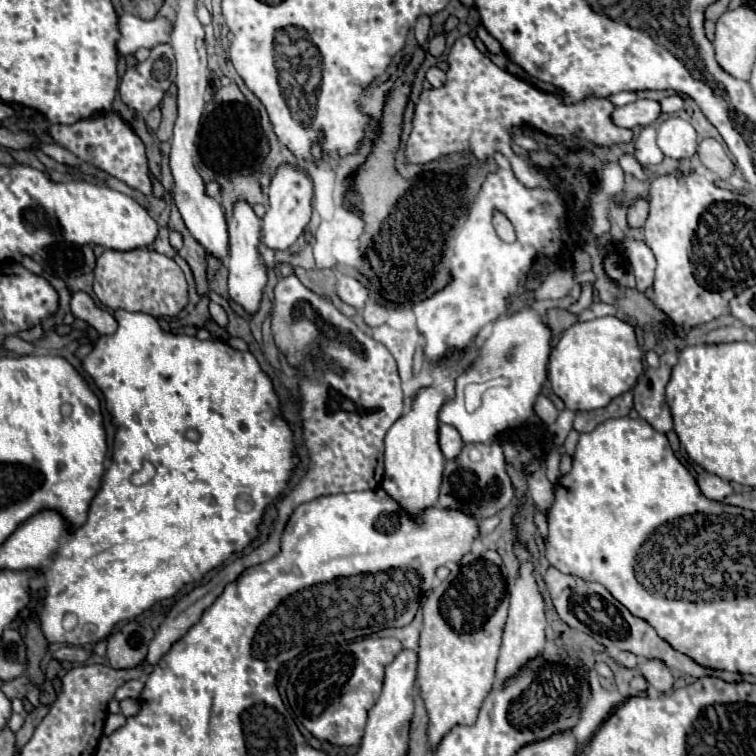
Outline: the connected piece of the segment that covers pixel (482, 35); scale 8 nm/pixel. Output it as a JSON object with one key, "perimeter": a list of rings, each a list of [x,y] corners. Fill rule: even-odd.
{"perimeter":[[[478,26],[478,38],[484,42],[484,46],[488,48],[488,52],[492,52],[492,54],[500,54],[500,52],[502,52],[502,46],[498,44],[498,40],[492,38],[492,36],[486,32],[484,26]]]}

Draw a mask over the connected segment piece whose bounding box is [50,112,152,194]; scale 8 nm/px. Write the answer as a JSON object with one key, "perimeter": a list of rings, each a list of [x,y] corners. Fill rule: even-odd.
{"perimeter":[[[116,112],[96,114],[92,120],[80,120],[80,122],[70,124],[70,126],[54,124],[50,128],[50,134],[60,146],[74,152],[80,160],[102,168],[104,172],[120,178],[122,182],[126,182],[128,186],[136,188],[142,194],[152,194],[144,144]]]}

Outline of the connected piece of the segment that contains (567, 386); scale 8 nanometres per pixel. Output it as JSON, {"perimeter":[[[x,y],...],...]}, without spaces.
{"perimeter":[[[594,318],[570,326],[550,352],[548,380],[552,392],[570,410],[598,410],[612,398],[630,390],[642,374],[642,352],[636,342],[634,328],[614,318]]]}

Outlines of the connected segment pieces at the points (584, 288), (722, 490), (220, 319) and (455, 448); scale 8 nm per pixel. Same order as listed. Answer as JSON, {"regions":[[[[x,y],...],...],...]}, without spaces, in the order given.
{"regions":[[[[586,282],[581,285],[581,295],[579,299],[574,303],[574,306],[570,306],[568,310],[573,314],[580,314],[584,309],[590,307],[593,303],[598,302],[599,294],[591,283]]],[[[702,472],[700,476],[700,490],[706,498],[710,500],[716,500],[716,502],[722,502],[724,498],[728,498],[730,494],[734,494],[730,482],[718,478],[716,474],[710,474],[710,472]]],[[[210,302],[210,314],[212,314],[212,320],[214,320],[218,326],[222,326],[222,328],[226,328],[226,326],[228,326],[228,316],[226,316],[226,310],[224,310],[220,304]]],[[[440,424],[438,444],[440,444],[440,450],[446,460],[452,460],[462,450],[462,440],[460,440],[458,432],[454,432],[454,428],[450,428],[448,424]]]]}

